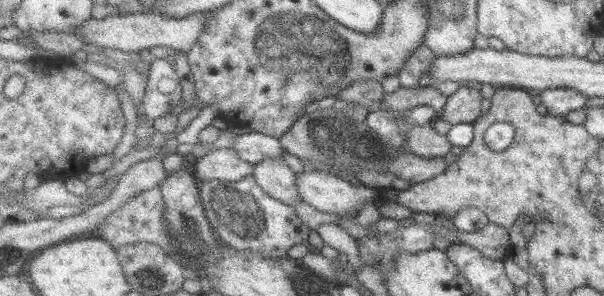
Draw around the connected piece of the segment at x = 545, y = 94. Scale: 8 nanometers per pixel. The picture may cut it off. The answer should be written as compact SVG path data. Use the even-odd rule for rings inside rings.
M546 88L536 92L546 113L553 116L566 115L570 110L585 107L587 97L574 88Z

